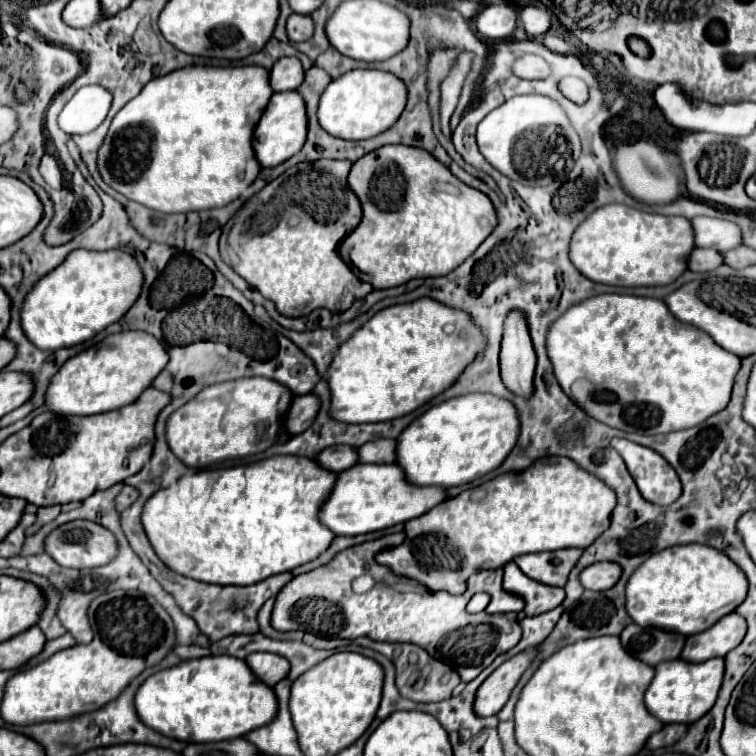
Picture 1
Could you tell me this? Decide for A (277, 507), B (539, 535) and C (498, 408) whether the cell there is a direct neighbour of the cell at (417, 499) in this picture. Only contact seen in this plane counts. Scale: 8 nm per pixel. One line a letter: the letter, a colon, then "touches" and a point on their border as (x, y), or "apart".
A: touches (321, 506)
B: touches (426, 512)
C: touches (412, 483)

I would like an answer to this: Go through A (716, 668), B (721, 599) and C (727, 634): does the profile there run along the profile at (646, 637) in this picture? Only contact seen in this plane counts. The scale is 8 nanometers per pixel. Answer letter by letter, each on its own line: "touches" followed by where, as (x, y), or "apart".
A: touches (666, 660)
B: touches (659, 627)
C: touches (683, 646)

